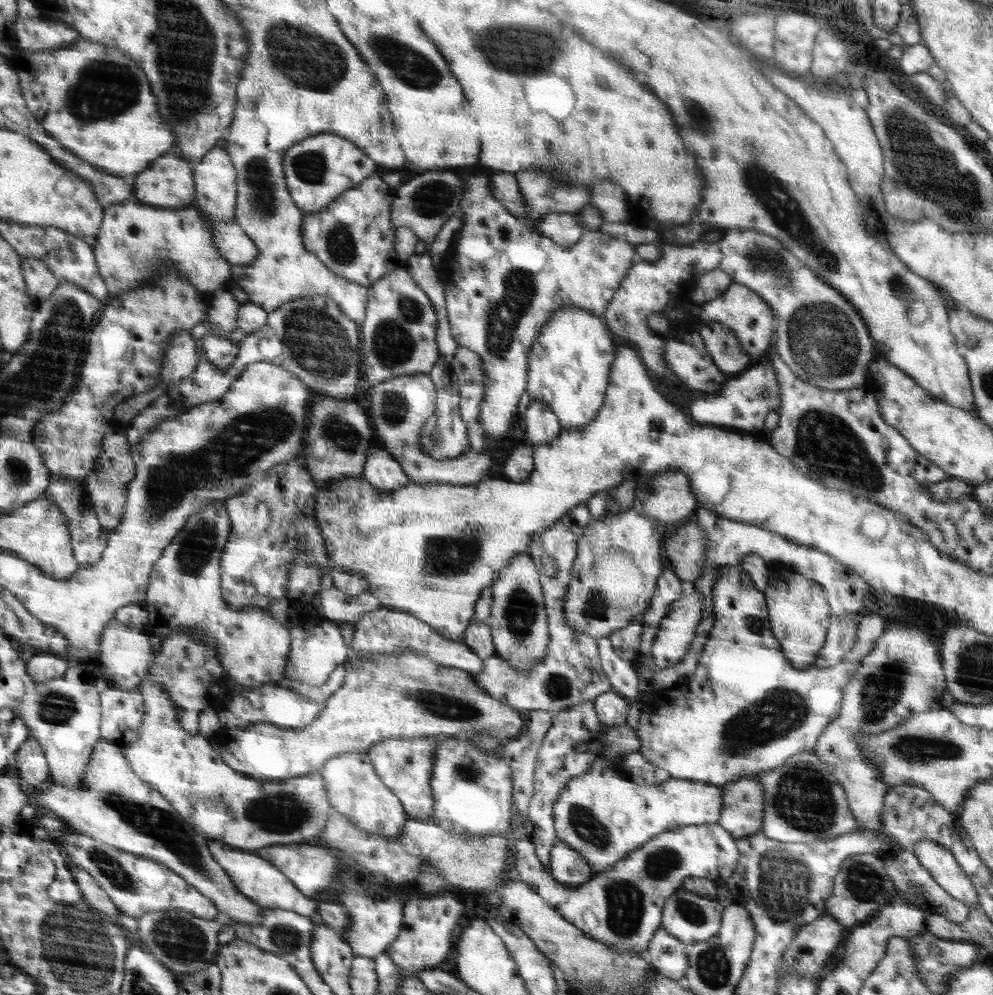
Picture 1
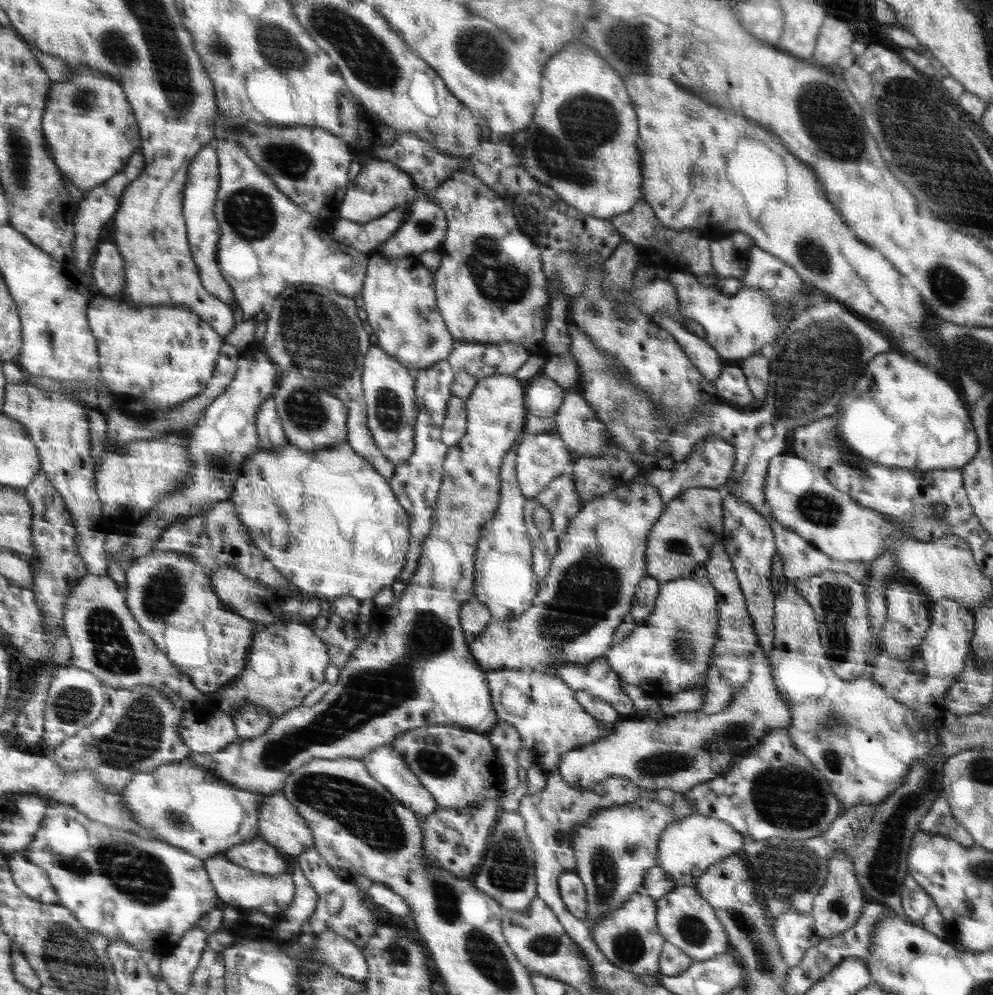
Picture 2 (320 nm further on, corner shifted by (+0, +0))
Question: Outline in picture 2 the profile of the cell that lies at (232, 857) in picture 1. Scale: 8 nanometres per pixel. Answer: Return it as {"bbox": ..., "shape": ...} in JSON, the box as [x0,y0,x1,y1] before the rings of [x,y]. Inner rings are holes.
{"bbox":[204,855,295,917],"shape":[[[220,855],[204,860],[204,866],[214,883],[219,900],[235,908],[241,910],[256,909],[279,917],[294,903],[295,881],[291,874],[270,875],[256,873],[250,869],[236,866],[236,864],[230,863],[226,857]]]}

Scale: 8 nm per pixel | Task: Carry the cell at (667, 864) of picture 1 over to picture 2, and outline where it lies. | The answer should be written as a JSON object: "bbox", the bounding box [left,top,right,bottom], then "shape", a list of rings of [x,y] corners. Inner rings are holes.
{"bbox":[591,894,664,979],"shape":[[[633,894],[618,910],[601,918],[591,928],[592,938],[608,960],[615,965],[643,979],[644,976],[658,976],[658,956],[664,949],[664,937],[660,934],[656,920],[657,906],[652,896]]]}

